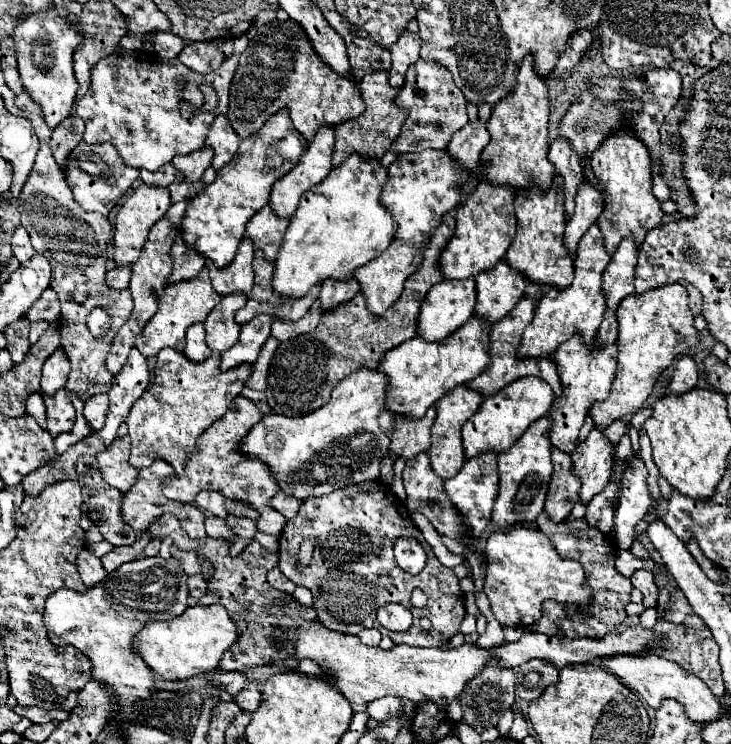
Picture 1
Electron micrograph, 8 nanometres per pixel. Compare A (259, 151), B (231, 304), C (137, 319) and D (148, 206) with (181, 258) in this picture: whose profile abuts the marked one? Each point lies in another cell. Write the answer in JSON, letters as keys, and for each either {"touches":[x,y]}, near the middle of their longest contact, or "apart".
{"A":{"touches":[191,246]},"B":"apart","C":{"touches":[171,258]},"D":"apart"}

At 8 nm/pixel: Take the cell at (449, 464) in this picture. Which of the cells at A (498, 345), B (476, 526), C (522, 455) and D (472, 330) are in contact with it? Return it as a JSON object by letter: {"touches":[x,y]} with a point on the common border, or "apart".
{"A":{"touches":[475,390]},"B":{"touches":[457,472]},"C":"apart","D":{"touches":[448,391]}}

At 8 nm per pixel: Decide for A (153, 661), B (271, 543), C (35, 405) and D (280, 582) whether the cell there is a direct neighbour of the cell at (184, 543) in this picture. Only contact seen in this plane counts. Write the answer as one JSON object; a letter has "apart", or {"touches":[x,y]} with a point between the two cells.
{"A":{"touches":[231,619]},"B":{"touches":[264,546]},"C":"apart","D":{"touches":[273,586]}}

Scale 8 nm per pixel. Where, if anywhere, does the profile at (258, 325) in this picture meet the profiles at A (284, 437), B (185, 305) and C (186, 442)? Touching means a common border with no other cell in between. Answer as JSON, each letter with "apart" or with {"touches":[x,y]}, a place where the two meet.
{"A":"apart","B":"apart","C":{"touches":[232,367]}}

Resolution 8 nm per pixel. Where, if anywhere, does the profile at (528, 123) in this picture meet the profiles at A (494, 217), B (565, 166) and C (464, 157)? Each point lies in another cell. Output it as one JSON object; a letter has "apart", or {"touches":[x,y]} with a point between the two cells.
{"A":{"touches":[500,183]},"B":{"touches":[550,160]},"C":{"touches":[488,141]}}

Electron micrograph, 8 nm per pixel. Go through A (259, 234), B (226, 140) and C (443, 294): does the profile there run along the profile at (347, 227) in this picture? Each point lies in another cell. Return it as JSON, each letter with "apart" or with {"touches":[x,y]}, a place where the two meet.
{"A":{"touches":[282,239]},"B":"apart","C":"apart"}

